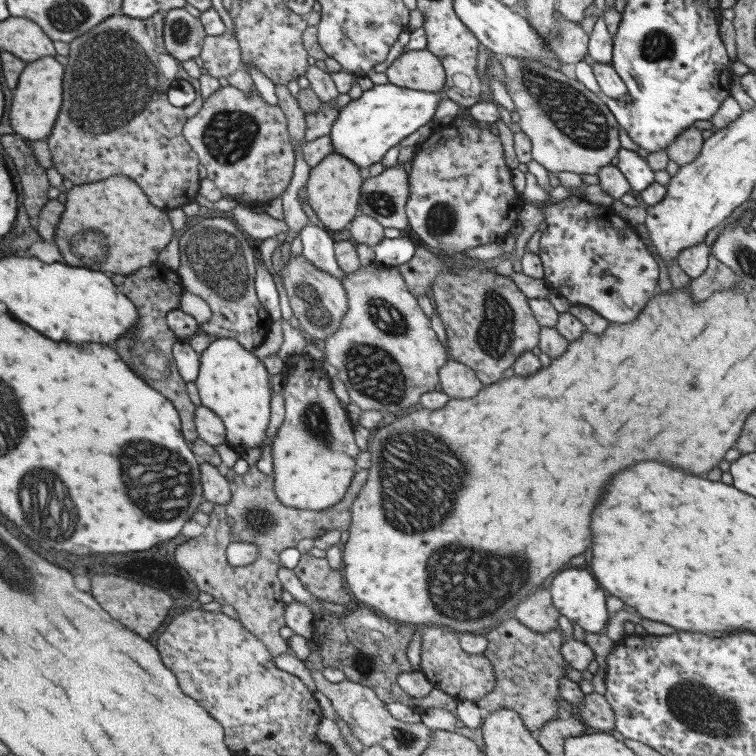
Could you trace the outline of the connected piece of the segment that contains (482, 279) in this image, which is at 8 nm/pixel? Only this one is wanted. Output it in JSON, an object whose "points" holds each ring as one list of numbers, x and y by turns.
{"points":[[473,260,466,262,460,270,440,270,434,274,430,289,433,310,447,335,449,358,471,368,484,385,495,383,521,353,535,348,540,331,528,299,510,278,493,271,494,263,496,260]]}

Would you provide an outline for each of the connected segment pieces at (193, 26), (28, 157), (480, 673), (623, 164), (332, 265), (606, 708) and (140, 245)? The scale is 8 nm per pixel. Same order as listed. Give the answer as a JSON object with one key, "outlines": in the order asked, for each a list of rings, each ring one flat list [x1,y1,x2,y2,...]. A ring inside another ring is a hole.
{"outlines":[[[175,8,164,15,162,39,168,56,182,63,199,57,205,34,198,18,183,8]],[[7,134,1,138,1,144,9,158,13,158,11,162,20,176,25,212,28,216,36,217,41,207,48,201,43,194,47,186,45,169,38,164,23,138,15,140,13,136]],[[425,626,420,630,420,669,433,688,443,690,456,700,476,701,494,687,491,665,482,654,467,654,461,650,458,634,447,628]],[[619,147,616,157,616,167,627,179,631,190,640,193,653,182,653,171,649,169,647,161,643,157,639,157,635,151]],[[312,224,303,227,297,235,301,240,302,257,305,260,337,280,341,281,345,277,335,260,334,240,327,231]],[[585,694,582,704,572,705,571,717,579,719,585,726,604,732,614,728,615,715,603,695]],[[110,176,93,184,73,185,65,193,67,202,55,230,55,244,63,260,71,266,125,276,134,273,137,269,143,269,143,266,151,266,159,250,163,250,173,236,167,213,151,206,147,202,148,196,136,182,126,176],[95,228,103,232,105,236,101,239,103,246,109,248,107,252,104,251,107,256,101,258,101,262,95,260,95,238,97,239,98,236],[79,256,83,256,83,260,89,262,85,264,83,260,79,260]]]}

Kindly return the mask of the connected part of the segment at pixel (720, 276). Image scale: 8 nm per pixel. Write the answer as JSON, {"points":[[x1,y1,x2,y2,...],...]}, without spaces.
{"points":[[709,253,707,267,697,278,690,279,688,291,692,302,709,298,714,292,723,292,739,283,735,273,729,267,719,263,713,253]]}

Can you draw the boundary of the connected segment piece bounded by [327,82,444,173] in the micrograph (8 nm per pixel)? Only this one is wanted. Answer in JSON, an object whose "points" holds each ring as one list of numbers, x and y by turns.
{"points":[[389,82,374,84,369,90,363,90,359,98,351,99,338,109,337,118,327,135,334,146,332,153,347,157,361,172,366,173,370,164,380,162,388,148,429,122,443,95,441,91,416,91]]}

